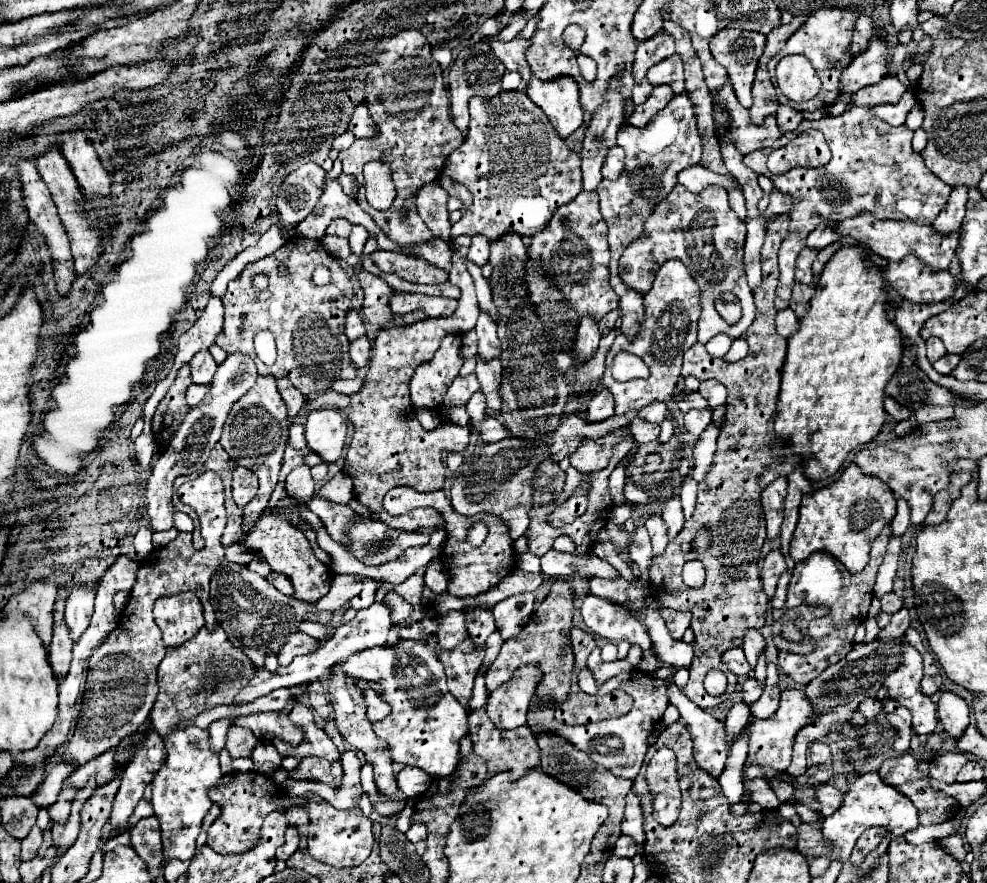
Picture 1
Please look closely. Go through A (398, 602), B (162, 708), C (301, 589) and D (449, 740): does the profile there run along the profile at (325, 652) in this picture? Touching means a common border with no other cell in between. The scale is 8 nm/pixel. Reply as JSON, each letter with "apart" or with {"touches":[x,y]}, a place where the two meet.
{"A":{"touches":[390,611]},"B":{"touches":[249,680]},"C":"apart","D":{"touches":[354,653]}}

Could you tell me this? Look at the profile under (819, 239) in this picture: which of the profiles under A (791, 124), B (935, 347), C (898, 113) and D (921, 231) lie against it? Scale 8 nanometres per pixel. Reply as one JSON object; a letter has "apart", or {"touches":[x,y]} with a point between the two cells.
{"A":"apart","B":"apart","C":"apart","D":{"touches":[836,230]}}

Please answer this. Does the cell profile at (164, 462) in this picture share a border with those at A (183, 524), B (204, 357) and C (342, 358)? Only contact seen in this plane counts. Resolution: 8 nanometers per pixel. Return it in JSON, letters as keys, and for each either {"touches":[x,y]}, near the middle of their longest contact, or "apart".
{"A":{"touches":[172,518]},"B":{"touches":[214,373]},"C":{"touches":[249,357]}}

